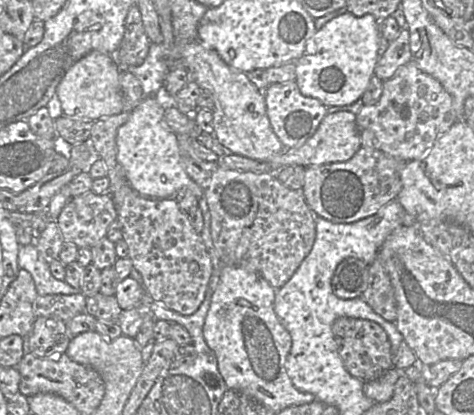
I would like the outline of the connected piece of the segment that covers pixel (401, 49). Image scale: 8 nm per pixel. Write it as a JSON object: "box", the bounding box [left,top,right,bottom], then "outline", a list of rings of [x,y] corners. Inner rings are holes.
{"box":[375,28,411,81],"outline":[[[401,28],[398,37],[389,42],[387,50],[379,56],[375,75],[385,81],[391,78],[399,67],[411,61],[411,58],[409,30]]]}

